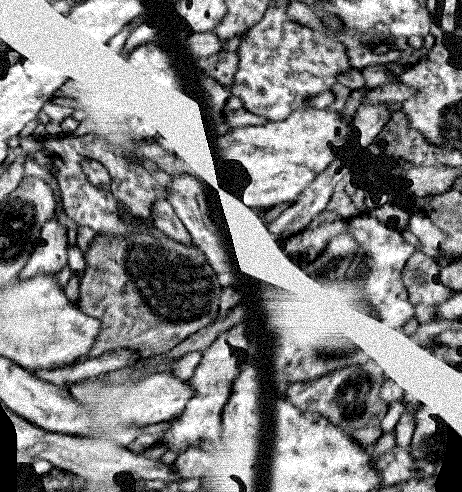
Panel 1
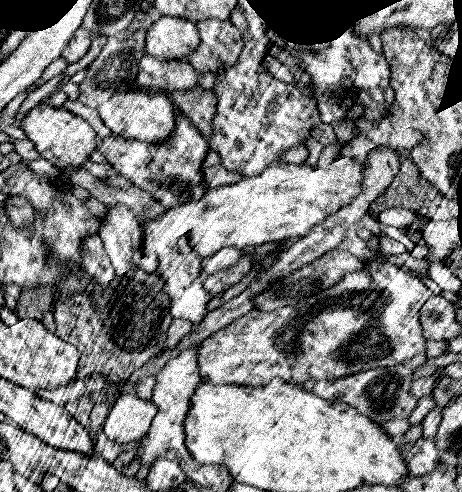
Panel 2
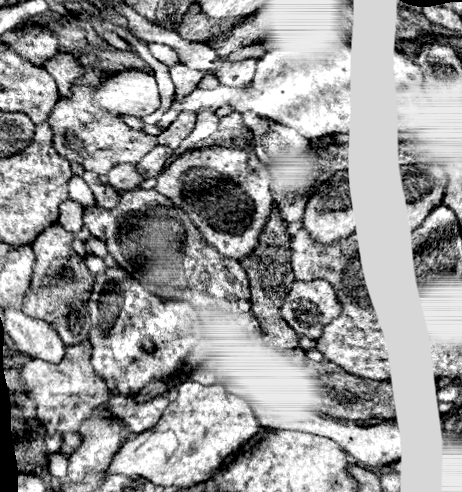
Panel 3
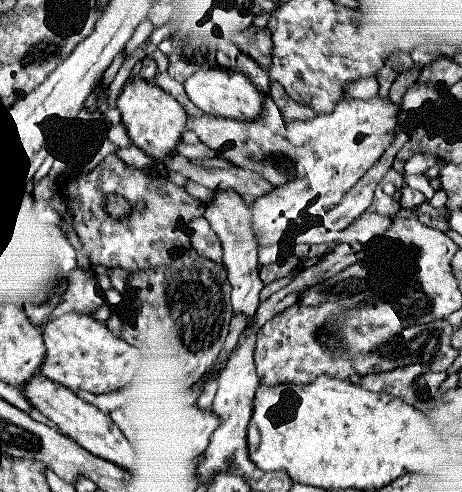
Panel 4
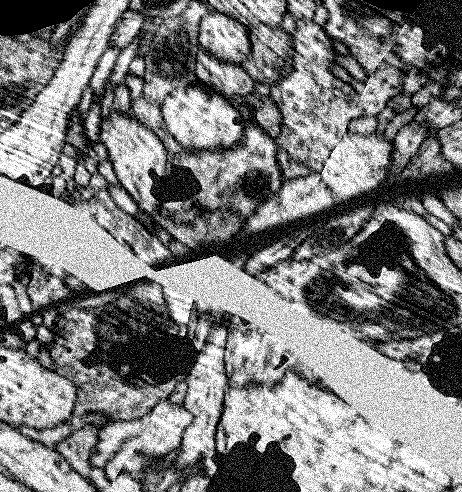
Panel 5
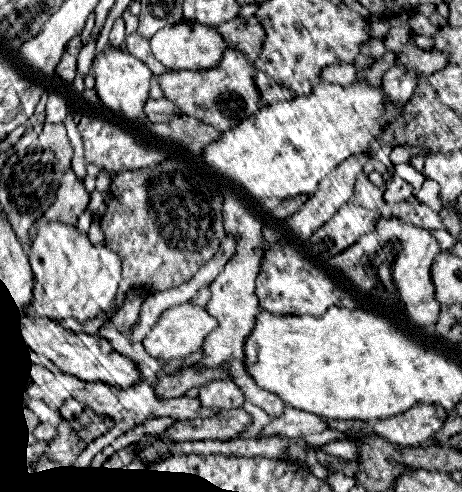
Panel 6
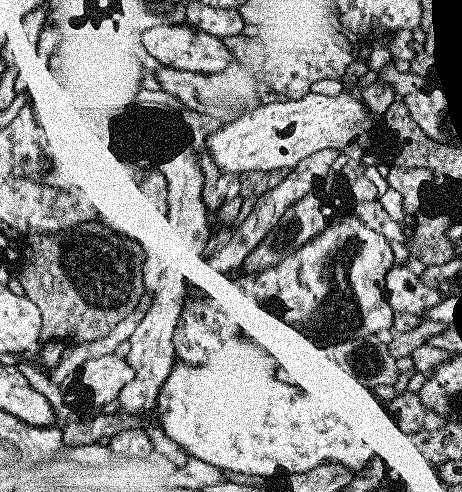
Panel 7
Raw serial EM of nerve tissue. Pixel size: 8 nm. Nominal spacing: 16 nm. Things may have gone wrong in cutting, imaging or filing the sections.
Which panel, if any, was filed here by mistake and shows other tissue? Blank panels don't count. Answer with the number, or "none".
3

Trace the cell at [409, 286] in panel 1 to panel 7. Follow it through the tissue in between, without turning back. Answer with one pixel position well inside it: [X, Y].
[406, 294]

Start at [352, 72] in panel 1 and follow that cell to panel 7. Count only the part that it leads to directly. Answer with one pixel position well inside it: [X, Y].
[359, 68]

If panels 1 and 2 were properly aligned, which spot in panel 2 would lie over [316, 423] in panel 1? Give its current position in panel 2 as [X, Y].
[344, 412]

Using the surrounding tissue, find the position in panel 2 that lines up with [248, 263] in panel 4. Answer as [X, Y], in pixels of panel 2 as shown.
[190, 275]

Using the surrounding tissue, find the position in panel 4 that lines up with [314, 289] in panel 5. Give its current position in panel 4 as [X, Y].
[324, 333]

